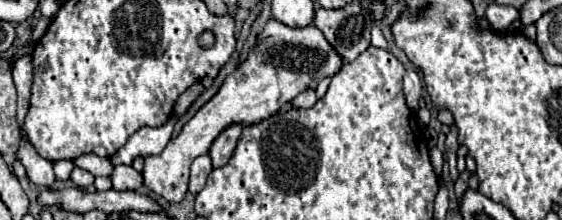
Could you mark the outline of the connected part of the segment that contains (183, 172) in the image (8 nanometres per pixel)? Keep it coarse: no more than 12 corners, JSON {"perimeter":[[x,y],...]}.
{"perimeter":[[271,19],[143,183],[183,201],[193,159],[219,133],[277,115],[333,77],[341,55],[315,25]]}

